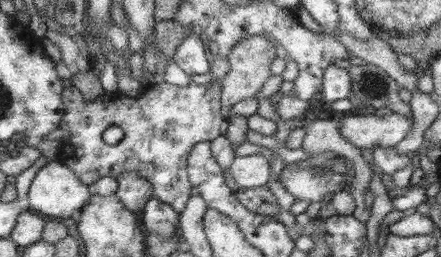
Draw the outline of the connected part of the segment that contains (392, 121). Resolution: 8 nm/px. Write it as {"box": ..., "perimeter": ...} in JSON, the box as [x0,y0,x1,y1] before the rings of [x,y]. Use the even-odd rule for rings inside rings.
{"box":[338,111,414,151],"perimeter":[[[387,111],[371,115],[350,112],[338,117],[343,138],[359,148],[359,151],[375,146],[395,147],[403,137],[410,135],[414,121],[412,117]]]}

